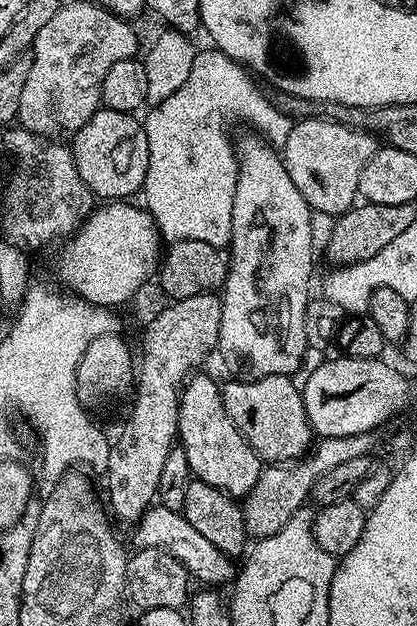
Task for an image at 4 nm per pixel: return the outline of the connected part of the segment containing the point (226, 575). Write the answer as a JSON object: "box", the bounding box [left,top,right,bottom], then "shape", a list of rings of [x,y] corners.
{"box":[133,503,236,587],"shape":[[[157,503],[146,510],[145,515],[133,526],[135,546],[138,549],[164,549],[178,560],[195,582],[203,583],[208,587],[229,586],[236,576],[235,558],[229,557],[220,547],[216,547],[188,519],[183,513],[172,511],[168,507]]]}

